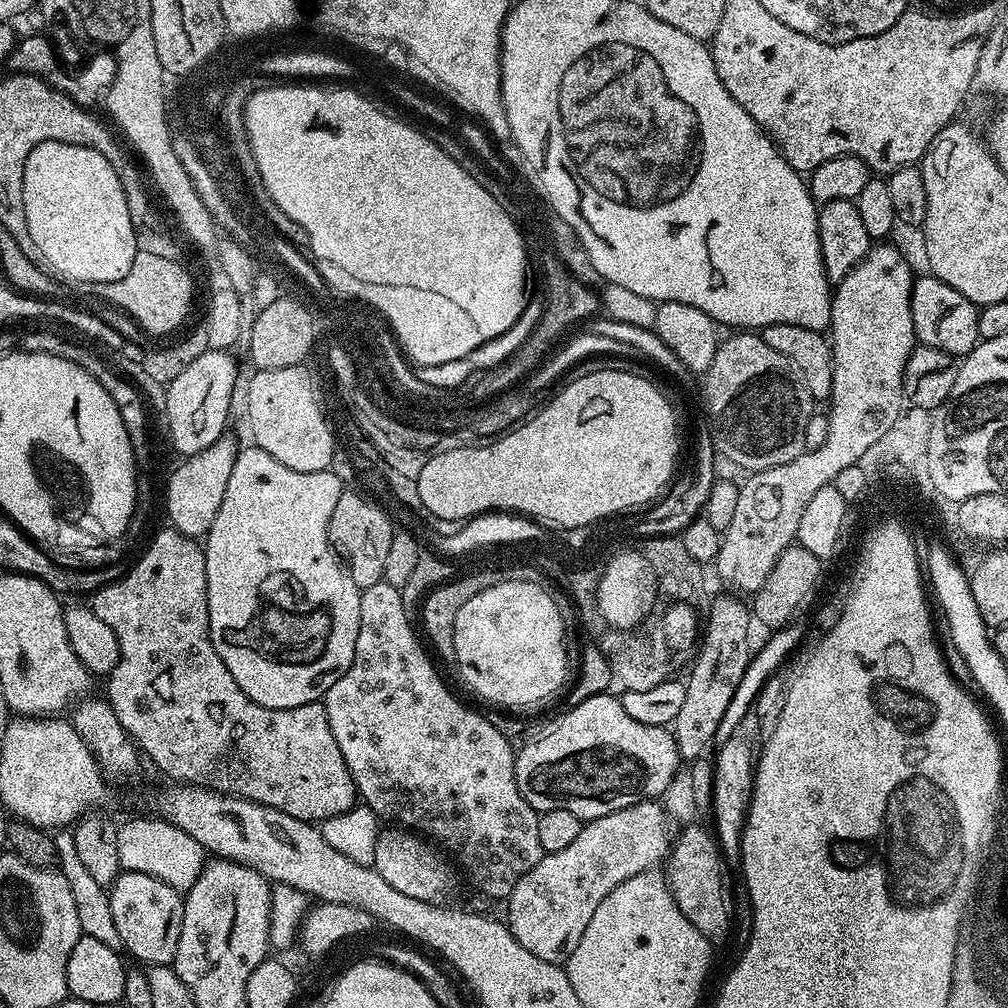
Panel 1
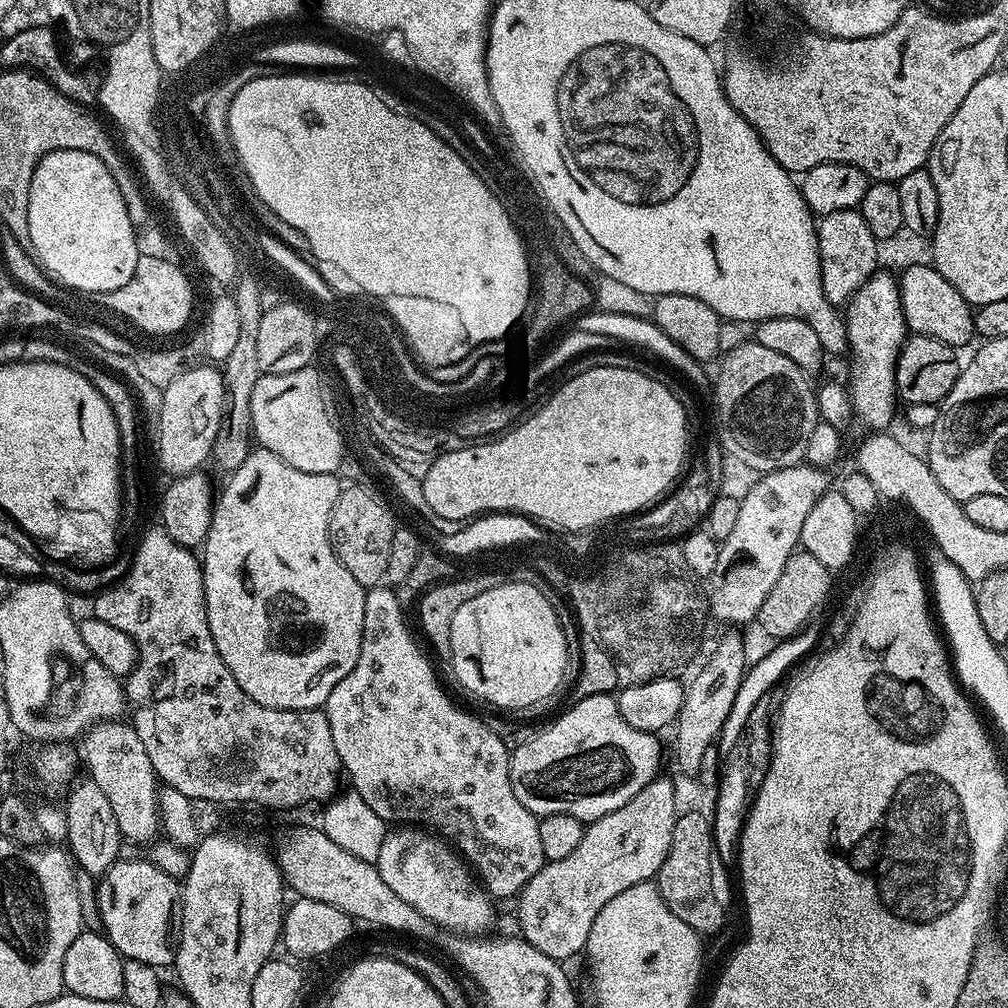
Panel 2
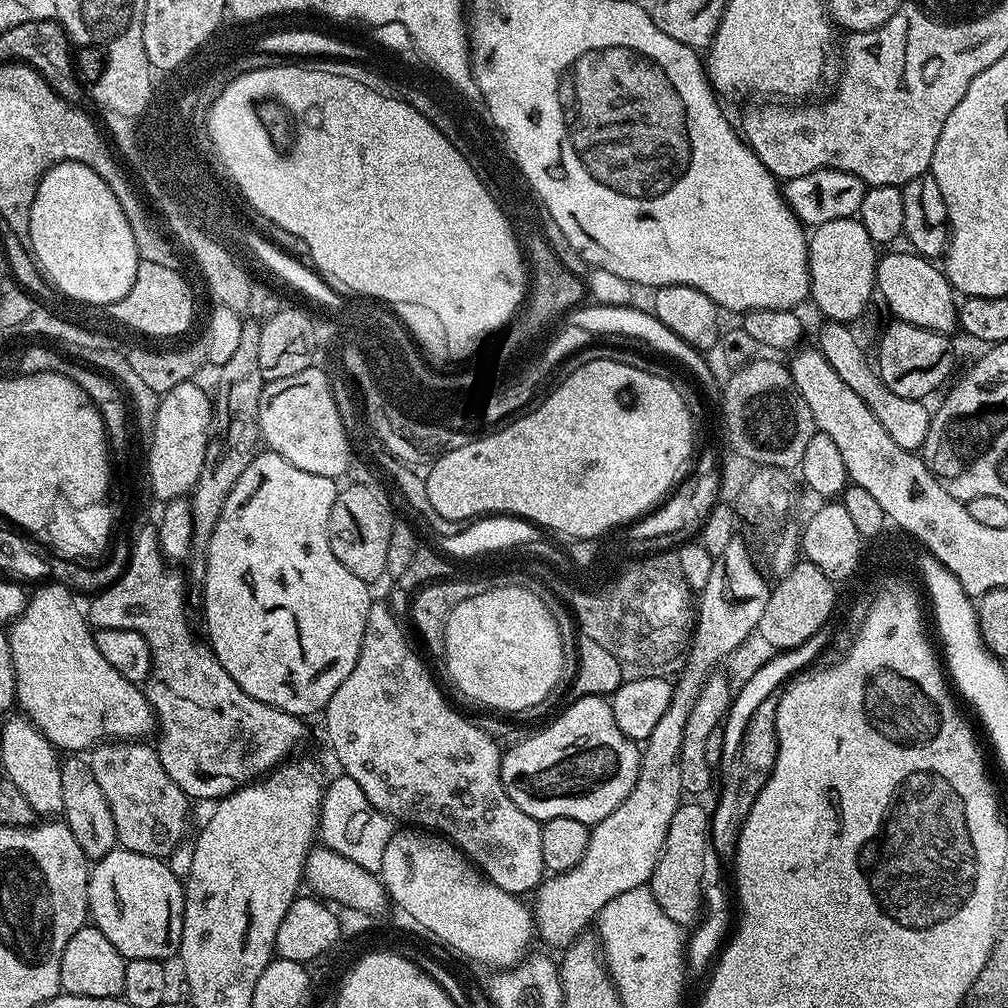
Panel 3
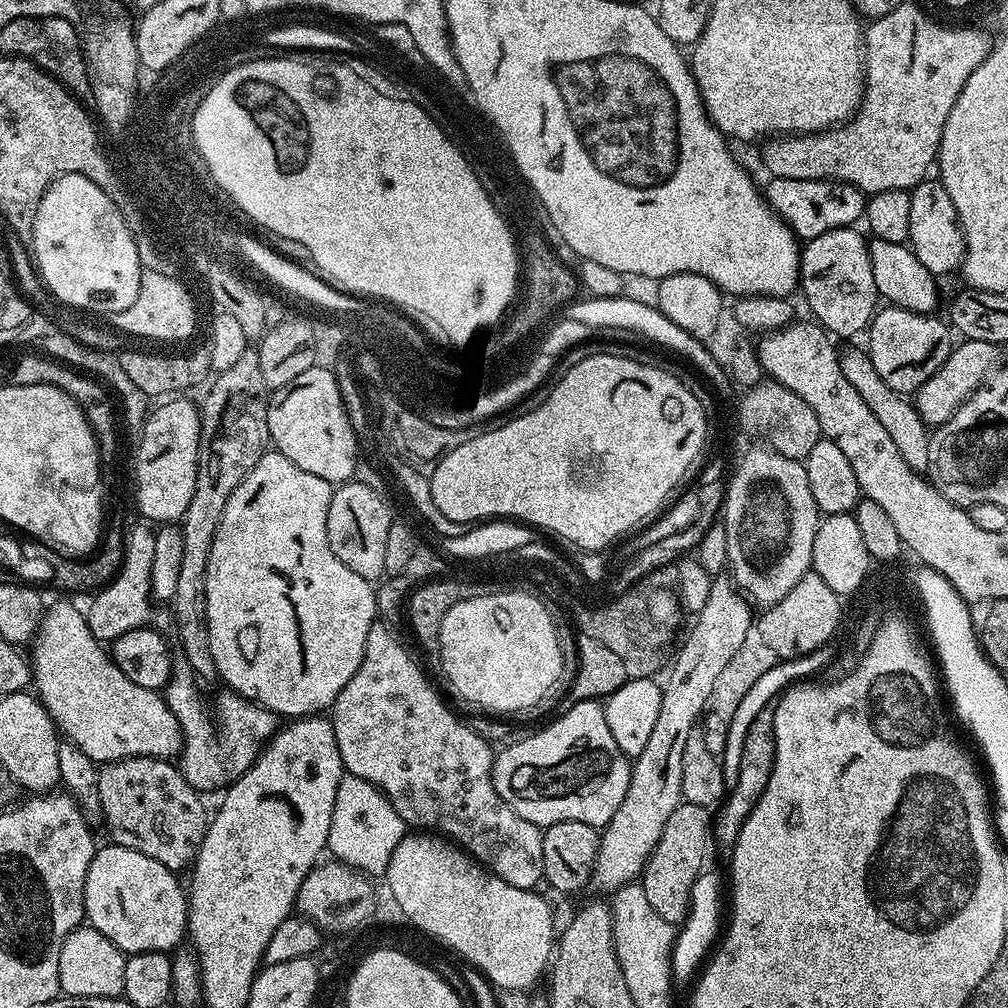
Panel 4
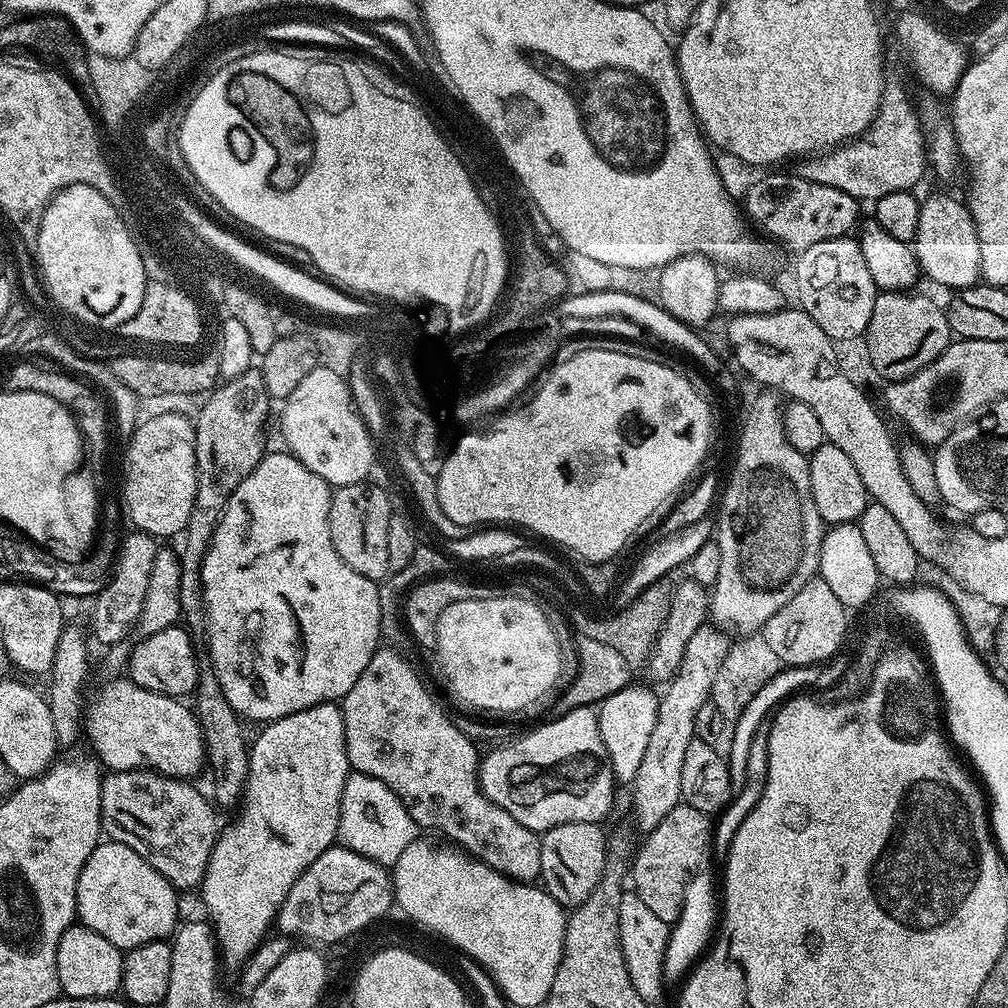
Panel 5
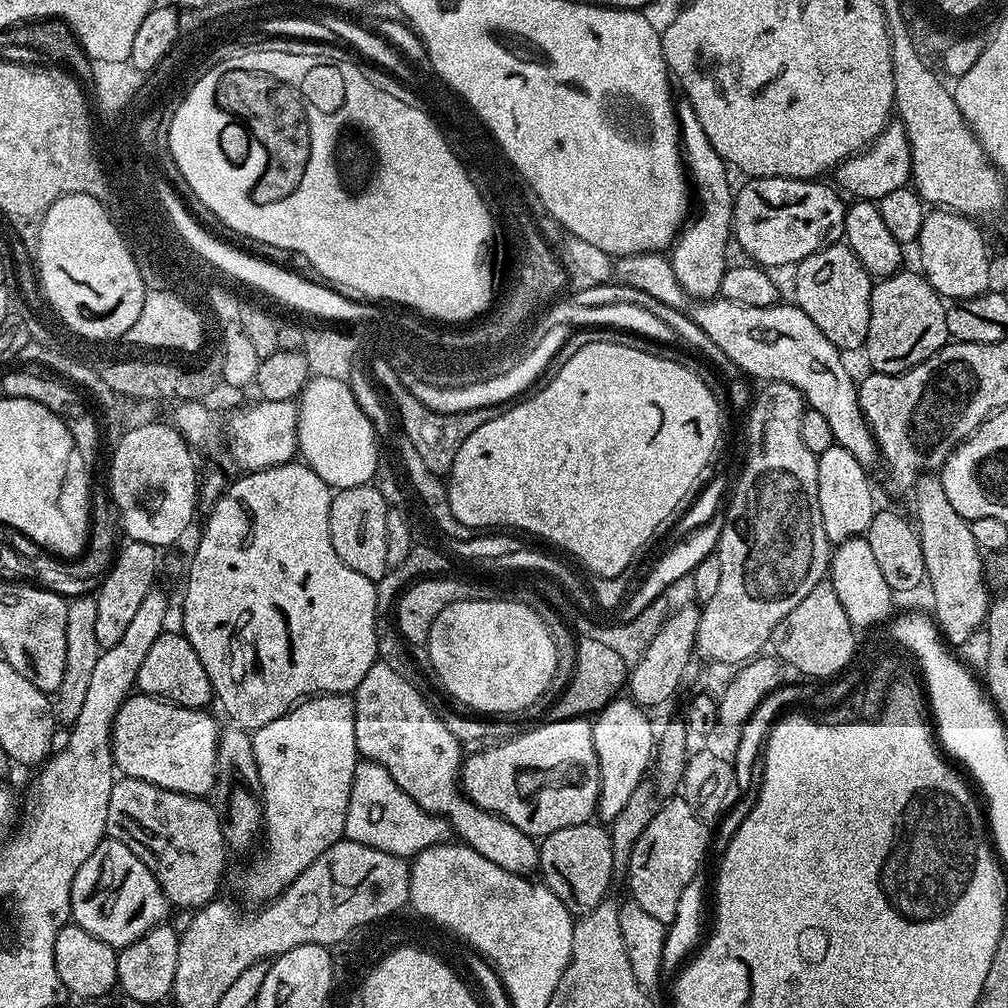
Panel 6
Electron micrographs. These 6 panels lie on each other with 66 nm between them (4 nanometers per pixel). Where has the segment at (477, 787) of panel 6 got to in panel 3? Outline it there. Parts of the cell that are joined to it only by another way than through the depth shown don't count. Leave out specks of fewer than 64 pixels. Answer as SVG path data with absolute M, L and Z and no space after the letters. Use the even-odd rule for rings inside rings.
M603 696L582 697L567 705L553 724L533 736L526 735L500 758L500 781L514 806L541 822L550 818L574 818L589 826L597 824L617 808L636 788L640 777L642 748L614 722L611 703Z

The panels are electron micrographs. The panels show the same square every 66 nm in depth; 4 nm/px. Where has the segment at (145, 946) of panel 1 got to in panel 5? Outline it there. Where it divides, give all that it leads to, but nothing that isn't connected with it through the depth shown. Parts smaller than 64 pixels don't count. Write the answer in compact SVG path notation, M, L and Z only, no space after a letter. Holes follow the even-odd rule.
M108 840L97 844L90 858L86 858L86 866L82 866L76 891L76 914L79 923L102 934L102 938L114 942L121 950L127 950L146 942L168 940L175 933L181 919L176 896L177 889L146 858L134 854L130 846Z

